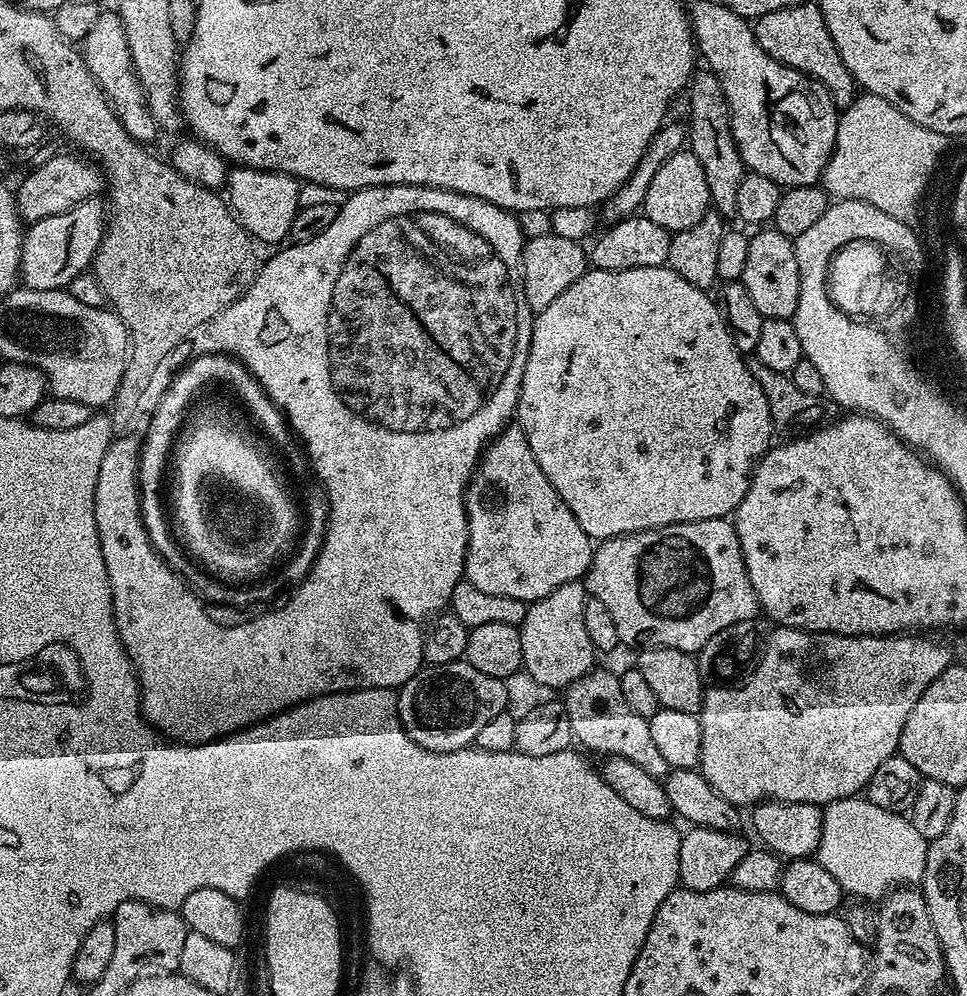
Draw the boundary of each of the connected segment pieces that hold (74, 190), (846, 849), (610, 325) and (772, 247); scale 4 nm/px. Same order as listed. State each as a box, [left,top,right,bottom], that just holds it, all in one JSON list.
[[15,154,106,222],[814,795,928,902],[515,266,774,542],[742,226,800,320]]

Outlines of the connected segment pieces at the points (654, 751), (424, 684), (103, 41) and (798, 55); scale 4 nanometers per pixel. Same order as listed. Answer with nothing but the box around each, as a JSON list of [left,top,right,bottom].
[[562,670,669,778],[396,659,509,752],[82,11,158,146],[754,2,856,109]]

